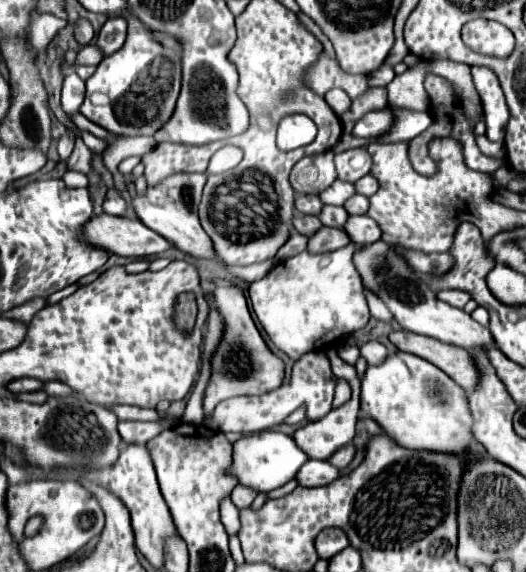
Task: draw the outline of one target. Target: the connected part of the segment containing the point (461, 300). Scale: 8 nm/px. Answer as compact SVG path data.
M440 290L438 292L438 298L440 300L446 300L450 306L456 306L456 308L464 308L464 304L472 298L468 292L464 290Z

